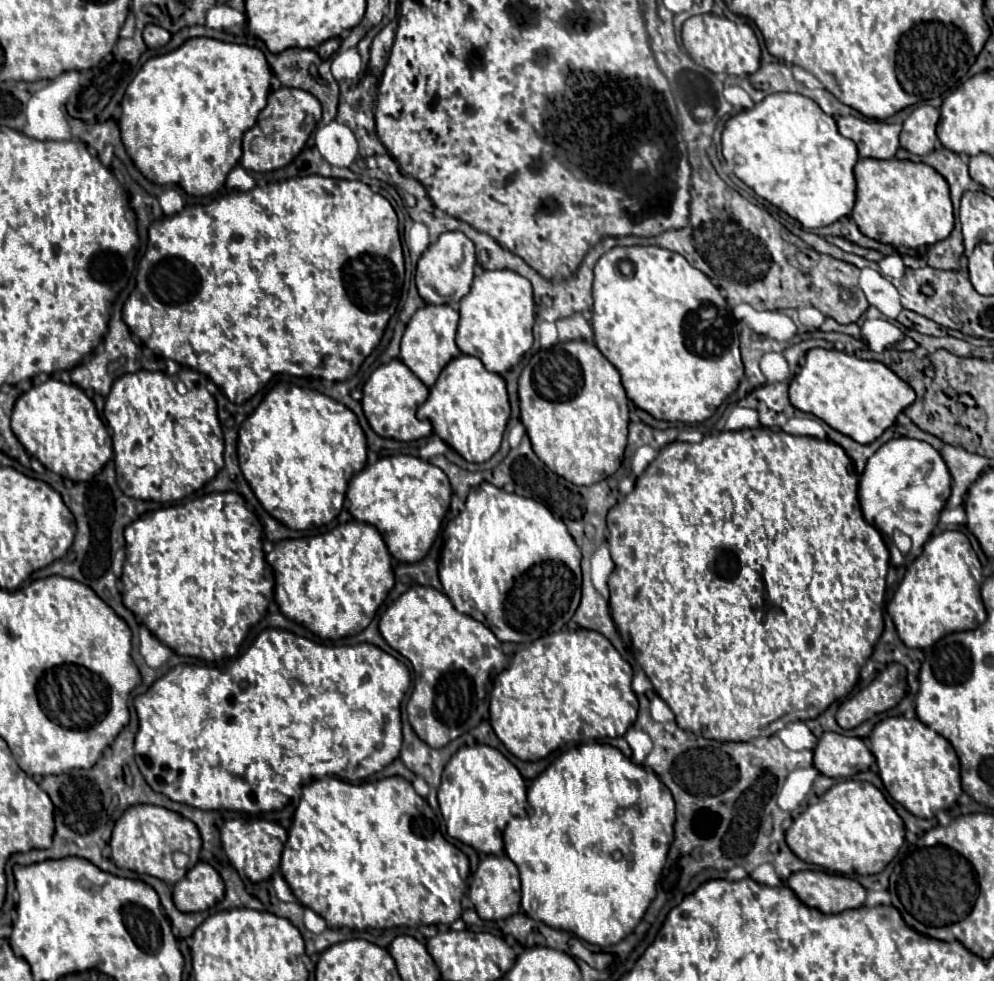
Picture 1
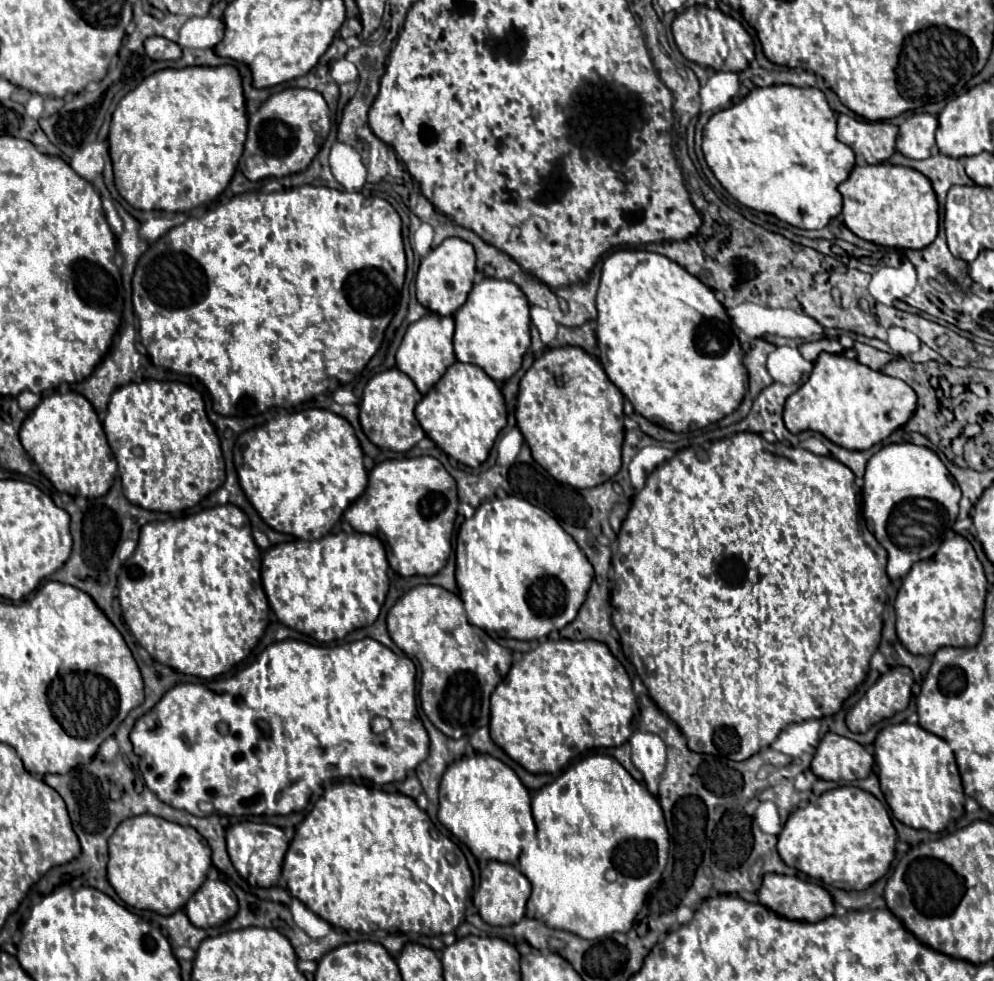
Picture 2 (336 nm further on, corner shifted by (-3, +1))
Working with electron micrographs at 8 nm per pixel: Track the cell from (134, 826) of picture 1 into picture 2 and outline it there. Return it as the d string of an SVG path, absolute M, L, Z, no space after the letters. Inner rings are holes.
M136 815L122 821L108 839L108 849L108 881L118 897L134 909L146 909L158 915L172 915L184 909L188 899L204 883L212 865L212 851L196 829L156 815Z

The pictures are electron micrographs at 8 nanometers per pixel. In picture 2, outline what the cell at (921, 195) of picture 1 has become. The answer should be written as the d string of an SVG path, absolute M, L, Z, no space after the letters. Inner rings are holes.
M890 163L854 167L838 191L844 199L844 225L864 241L894 249L920 249L936 239L938 201L932 185L920 171Z

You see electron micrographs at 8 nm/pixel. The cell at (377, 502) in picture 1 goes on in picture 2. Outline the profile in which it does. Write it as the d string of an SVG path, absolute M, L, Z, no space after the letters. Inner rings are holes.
M390 459L370 471L364 495L348 507L344 517L354 531L374 535L384 543L392 571L402 577L432 577L450 557L458 503L456 481L438 459Z

